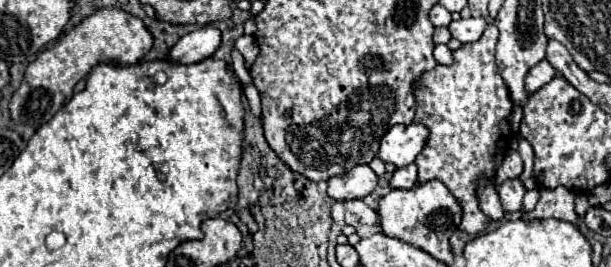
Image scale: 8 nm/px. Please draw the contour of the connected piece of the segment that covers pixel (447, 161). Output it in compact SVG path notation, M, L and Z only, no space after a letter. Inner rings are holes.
M490 23L478 41L466 43L460 49L452 51L452 57L454 57L452 65L438 63L434 69L424 71L412 85L412 93L416 97L414 123L426 125L426 129L430 131L424 149L418 153L414 161L418 167L418 185L432 181L432 179L442 181L462 207L462 223L458 225L458 229L468 235L478 235L490 225L490 217L484 215L478 205L478 197L476 197L478 181L496 177L496 171L502 165L510 149L510 141L514 137L512 127L510 127L512 101L510 101L510 95L508 95L508 89L502 77L498 75L498 67L494 61L496 41L498 41L498 27Z

